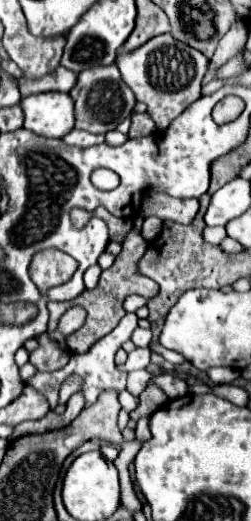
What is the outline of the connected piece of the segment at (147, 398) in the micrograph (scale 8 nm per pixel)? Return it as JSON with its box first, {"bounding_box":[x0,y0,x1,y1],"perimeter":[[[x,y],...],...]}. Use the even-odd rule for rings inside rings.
{"bounding_box":[130,385,168,421],"perimeter":[[[148,385],[148,387],[144,389],[144,393],[140,393],[140,405],[138,405],[138,409],[134,409],[134,411],[130,413],[130,419],[138,421],[140,417],[148,417],[148,415],[152,415],[158,407],[162,407],[166,401],[168,401],[168,397],[164,395],[164,391],[158,391],[158,387]]]}

